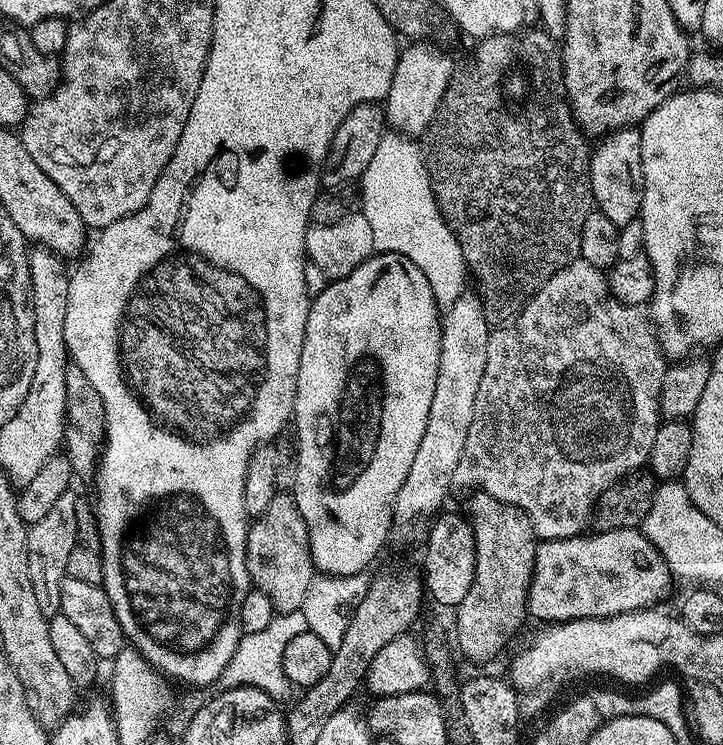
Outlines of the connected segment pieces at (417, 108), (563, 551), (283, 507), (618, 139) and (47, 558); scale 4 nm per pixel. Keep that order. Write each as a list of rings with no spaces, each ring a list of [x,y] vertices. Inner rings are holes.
[[[412,42],[401,47],[398,66],[394,66],[394,82],[386,97],[386,120],[395,131],[413,138],[423,137],[436,117],[438,106],[454,78],[454,63],[432,42]]]
[[[623,528],[602,532],[593,531],[593,536],[581,534],[561,540],[540,540],[536,546],[534,574],[528,591],[528,616],[540,622],[563,622],[607,618],[621,612],[639,612],[653,607],[659,596],[668,592],[674,583],[672,571],[658,550],[644,536],[640,528]]]
[[[278,494],[266,506],[261,516],[249,523],[246,538],[246,566],[252,579],[252,588],[269,599],[277,613],[299,612],[314,579],[314,565],[310,554],[308,527],[298,514],[295,498]]]
[[[633,126],[631,128],[618,128],[614,132],[609,132],[599,141],[600,144],[591,149],[588,161],[588,177],[592,183],[592,198],[595,207],[610,222],[614,222],[617,228],[626,226],[626,222],[637,219],[642,206],[642,190],[644,189],[644,179],[642,178],[642,146],[640,145],[640,129]]]
[[[69,490],[38,518],[28,530],[28,573],[34,586],[34,598],[38,598],[38,606],[46,614],[56,614],[60,611],[60,591],[62,582],[68,575],[70,550],[78,543],[78,515],[76,516],[75,491]]]

